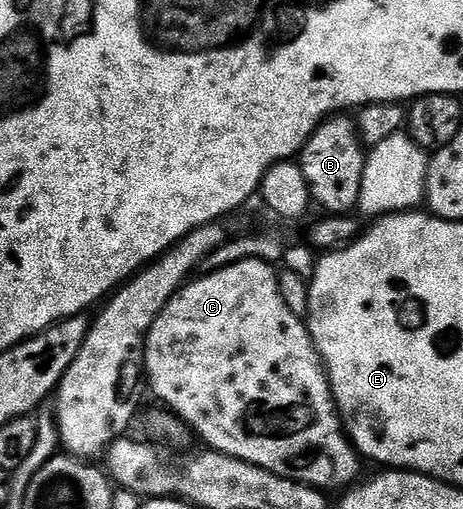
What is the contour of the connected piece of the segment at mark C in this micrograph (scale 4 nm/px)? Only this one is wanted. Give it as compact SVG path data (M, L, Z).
M245 260L236 262L232 266L215 268L205 274L207 276L202 276L199 280L194 278L183 284L148 330L144 380L147 385L150 383L155 398L163 400L166 403L163 405L173 412L193 435L195 432L206 443L203 445L207 449L223 452L232 458L240 458L244 462L252 462L272 474L292 478L301 484L310 484L319 490L349 489L363 475L361 472L364 460L354 449L350 437L346 435L346 430L342 426L342 418L338 415L338 407L330 389L330 379L326 377L326 367L322 365L320 354L314 349L310 331L306 329L303 317L292 314L292 310L288 310L288 305L284 303L284 298L280 294L275 265L265 260Z

